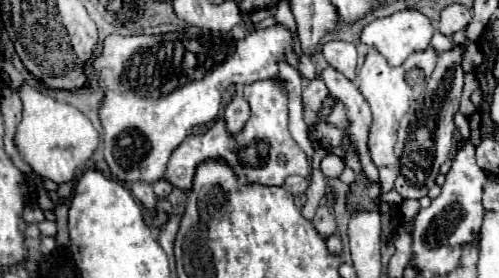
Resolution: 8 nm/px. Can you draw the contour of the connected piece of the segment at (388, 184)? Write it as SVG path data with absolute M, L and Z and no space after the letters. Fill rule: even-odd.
M381 167L379 169L379 177L381 190L383 193L389 192L394 188L394 182L397 177L395 168L393 167Z

